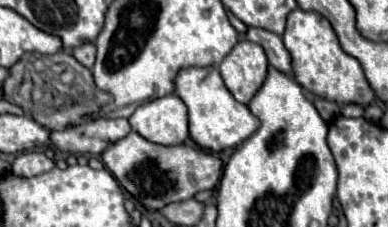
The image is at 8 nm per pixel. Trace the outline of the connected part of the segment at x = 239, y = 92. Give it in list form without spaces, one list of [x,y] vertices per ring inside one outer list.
[[[241,39],[223,59],[219,71],[231,95],[239,103],[247,105],[263,85],[267,77],[267,67],[267,55],[261,45]]]

